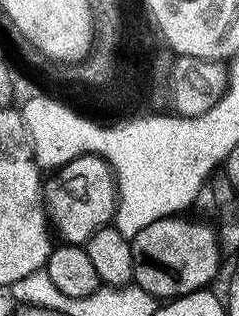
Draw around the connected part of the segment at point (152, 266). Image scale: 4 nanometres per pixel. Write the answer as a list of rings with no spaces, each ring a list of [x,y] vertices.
[[[189,216],[160,218],[131,240],[133,282],[158,300],[172,300],[182,294],[204,290],[221,270],[223,251],[219,234],[205,222],[196,222]]]

